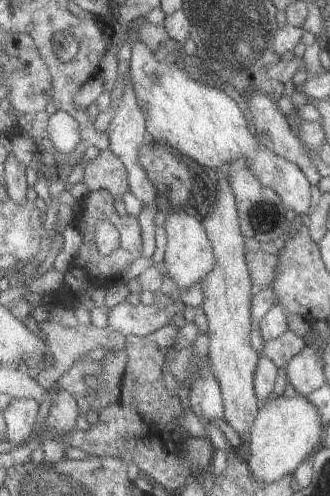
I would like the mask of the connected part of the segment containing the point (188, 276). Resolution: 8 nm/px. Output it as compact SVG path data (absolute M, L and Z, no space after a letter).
M170 208L165 213L167 219L163 226L167 233L167 253L165 264L171 277L178 287L190 289L192 286L201 283L217 268L217 254L214 252L213 242L209 233L206 232L203 220L188 214L184 208Z

